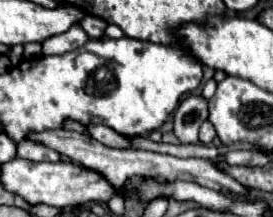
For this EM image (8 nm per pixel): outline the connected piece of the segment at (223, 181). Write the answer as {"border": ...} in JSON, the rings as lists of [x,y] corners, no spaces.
{"border":[[[63,128],[57,130],[45,130],[45,132],[29,132],[25,138],[45,144],[47,148],[53,148],[61,156],[66,156],[72,162],[83,166],[84,168],[94,170],[103,175],[116,189],[124,185],[125,180],[133,176],[159,176],[165,180],[193,180],[199,184],[205,184],[207,188],[219,190],[219,192],[231,192],[231,194],[247,194],[247,188],[243,188],[237,180],[227,176],[223,170],[219,170],[211,160],[199,160],[199,158],[175,158],[169,154],[157,154],[157,152],[147,152],[147,150],[115,150],[107,148],[103,144],[97,144],[97,140],[79,134],[79,132],[69,132]]]}

